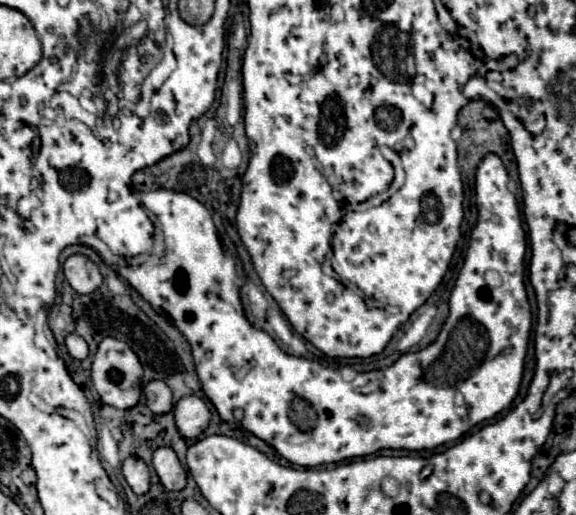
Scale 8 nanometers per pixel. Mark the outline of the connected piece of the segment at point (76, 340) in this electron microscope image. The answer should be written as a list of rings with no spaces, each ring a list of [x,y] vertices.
[[[71,333],[71,335],[65,337],[65,345],[67,345],[67,351],[69,351],[69,355],[73,359],[81,359],[83,361],[87,357],[87,353],[89,353],[87,343],[79,335],[75,335],[75,333]]]

